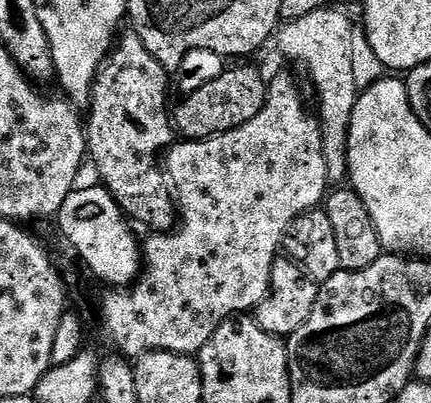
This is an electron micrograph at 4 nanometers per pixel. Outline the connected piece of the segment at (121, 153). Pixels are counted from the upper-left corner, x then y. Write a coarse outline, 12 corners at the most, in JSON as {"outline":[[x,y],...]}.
{"outline":[[138,35],[99,68],[85,123],[102,186],[171,225],[169,71]]}

